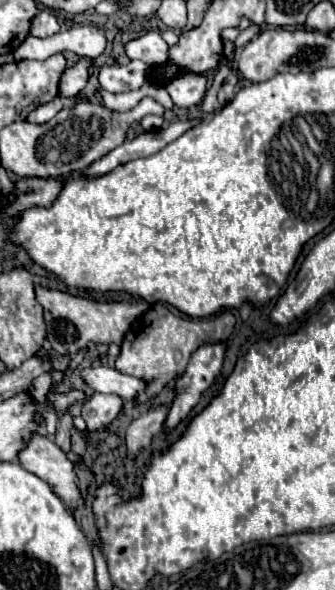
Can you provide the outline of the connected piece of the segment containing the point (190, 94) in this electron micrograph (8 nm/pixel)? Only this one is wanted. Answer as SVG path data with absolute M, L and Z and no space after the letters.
M179 74L175 76L169 84L167 84L167 92L173 100L175 106L179 108L193 108L197 104L201 104L203 94L205 94L205 76L201 74Z

